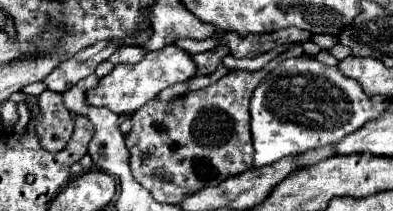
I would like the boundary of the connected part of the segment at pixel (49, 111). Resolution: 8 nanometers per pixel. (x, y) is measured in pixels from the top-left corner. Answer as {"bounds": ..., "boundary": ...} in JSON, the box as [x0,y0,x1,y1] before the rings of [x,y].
{"bounds":[35,90,73,152],"boundary":[[[46,90],[38,96],[41,120],[35,122],[39,144],[49,152],[59,152],[67,146],[73,134],[73,118],[65,108],[62,94]]]}

